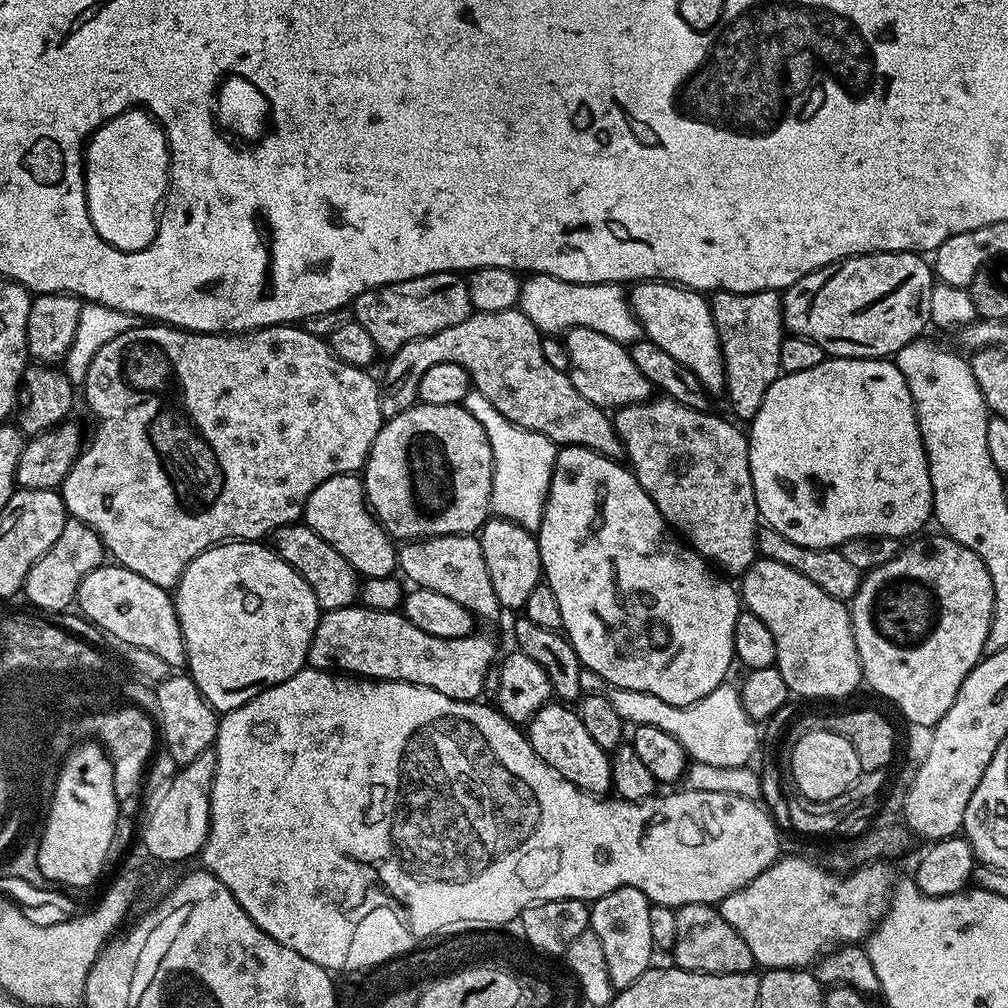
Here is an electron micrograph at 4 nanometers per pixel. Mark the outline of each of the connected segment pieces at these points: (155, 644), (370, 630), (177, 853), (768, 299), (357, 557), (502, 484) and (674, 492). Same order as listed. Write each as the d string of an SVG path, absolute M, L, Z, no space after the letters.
M101 566L96 568L90 574L86 574L86 578L82 578L82 582L76 591L75 607L80 607L81 614L90 623L100 624L102 631L109 632L116 640L121 640L124 646L150 650L150 654L158 654L158 658L162 658L162 662L166 662L170 666L183 665L185 659L182 630L180 629L178 616L174 613L173 601L171 599L164 600L166 589L162 586L148 584L146 578L133 576L132 572L125 568L119 566L108 567Z
M355 604L324 612L310 642L308 664L363 679L400 680L438 690L446 698L475 701L488 680L496 644L488 636L444 639L426 634L401 613L374 611Z
M209 750L198 754L194 762L183 765L171 783L171 789L164 796L158 809L149 813L148 825L144 828L144 848L156 860L188 860L199 857L208 837L208 827L212 824L212 783L216 773L216 754Z
M779 291L771 292L714 292L710 303L714 326L720 335L724 355L726 397L737 421L751 422L766 398L766 390L782 375L778 353L786 335L784 306Z
M359 475L335 476L310 494L304 507L302 522L318 538L326 538L357 574L364 578L382 578L393 575L398 568L398 548L384 525L372 515L364 499L364 482Z
M469 391L462 406L474 414L474 418L478 418L492 447L491 511L499 519L509 520L529 530L539 529L544 517L544 504L548 501L548 491L552 485L557 445L550 438L526 430L498 414L498 410L494 410L494 406L490 406L488 399L480 392Z
M649 398L641 404L615 409L616 433L624 444L627 463L642 490L646 490L654 506L658 506L669 528L679 533L699 556L715 565L721 573L732 578L739 577L758 558L756 534L760 511L756 509L750 474L748 437L735 428L737 425L731 419L712 416L711 411L699 412L690 406L682 406L682 402L677 400L656 399Z

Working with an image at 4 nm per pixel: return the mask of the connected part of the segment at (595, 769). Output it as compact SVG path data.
M564 702L544 704L528 721L526 735L530 746L538 754L538 758L542 758L542 762L546 762L554 770L558 770L558 774L562 774L562 778L574 782L576 788L581 788L582 791L593 794L604 794L604 791L607 793L611 789L612 762L609 753L604 752L602 746L598 746L598 742L594 742L594 738L590 738L586 726L582 726L582 718L575 707Z

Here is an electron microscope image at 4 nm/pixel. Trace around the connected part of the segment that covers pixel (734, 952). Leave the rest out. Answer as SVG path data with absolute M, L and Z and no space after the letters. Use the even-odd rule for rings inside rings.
M687 904L675 909L675 914L678 934L676 944L670 950L670 956L676 959L673 960L675 967L706 974L738 974L753 971L754 961L750 954L750 946L746 946L746 942L742 942L742 934L738 934L734 926L730 926L726 918L722 918L719 907L710 904Z

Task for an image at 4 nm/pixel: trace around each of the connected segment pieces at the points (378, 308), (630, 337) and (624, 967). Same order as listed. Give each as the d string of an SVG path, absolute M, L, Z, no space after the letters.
M435 272L388 284L384 288L363 292L354 301L354 318L366 326L380 354L396 352L406 346L406 342L446 330L446 326L458 326L458 322L472 315L473 311L468 281L455 272Z
M532 274L520 285L518 307L526 314L526 318L530 318L530 322L534 322L541 334L564 334L570 328L589 328L625 346L635 344L642 336L640 322L632 312L629 293L619 284L575 284L547 274Z
M622 886L618 890L610 890L610 894L591 901L590 929L601 940L602 951L606 958L606 970L609 971L609 980L613 989L619 990L638 982L638 978L642 978L642 974L653 967L654 945L650 938L651 909L652 904L646 898L646 894L642 894L642 890L638 890L634 886Z

